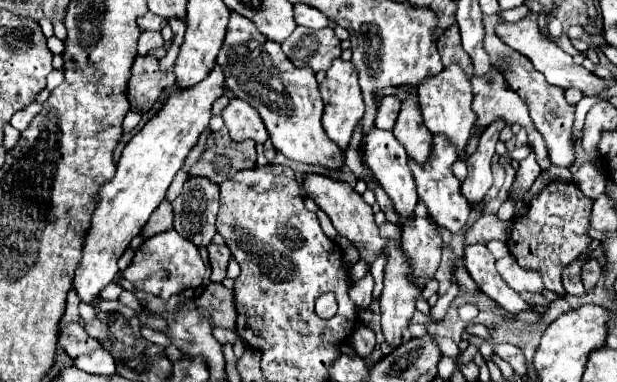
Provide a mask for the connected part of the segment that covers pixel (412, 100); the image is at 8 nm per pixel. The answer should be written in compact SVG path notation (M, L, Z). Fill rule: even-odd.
M406 97L402 101L402 109L392 133L406 147L410 161L414 161L416 165L428 163L434 135L426 129L426 125L422 125L422 113L418 109L416 97Z

